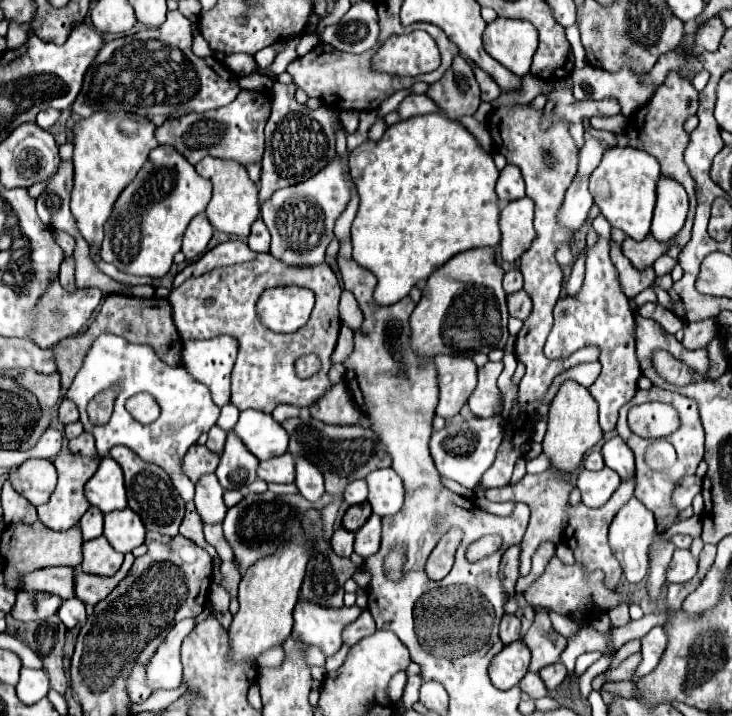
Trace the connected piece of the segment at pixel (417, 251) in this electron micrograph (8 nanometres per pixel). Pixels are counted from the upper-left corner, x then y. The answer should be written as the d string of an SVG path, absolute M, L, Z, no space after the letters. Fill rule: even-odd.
M443 112L423 114L389 126L379 142L363 142L349 153L349 168L357 192L361 192L361 204L351 226L353 260L377 276L375 300L379 304L399 302L419 280L427 280L459 252L499 246L501 232L495 194L499 170L495 168L493 154L483 150L463 124L449 122Z

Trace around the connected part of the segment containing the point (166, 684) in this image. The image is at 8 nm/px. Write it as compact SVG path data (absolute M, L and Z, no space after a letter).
M195 618L181 620L177 626L171 628L165 642L153 654L147 664L147 684L153 690L173 690L181 684L181 662L179 662L179 648L185 636L195 628Z

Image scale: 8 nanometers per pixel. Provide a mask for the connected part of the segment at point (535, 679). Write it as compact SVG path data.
M527 672L519 686L521 686L521 690L527 692L531 698L543 698L543 696L547 696L547 688L545 688L543 680L541 680L535 672Z

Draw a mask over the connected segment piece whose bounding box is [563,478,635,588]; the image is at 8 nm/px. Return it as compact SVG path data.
M627 478L619 484L617 492L601 508L587 508L583 504L569 506L569 526L567 526L567 532L563 534L563 542L575 552L575 560L581 562L587 570L603 570L605 572L605 582L607 582L609 588L617 588L623 572L621 572L619 560L615 558L615 554L609 546L609 534L607 532L609 532L609 524L611 524L613 516L633 496L633 490L635 490L635 478Z

